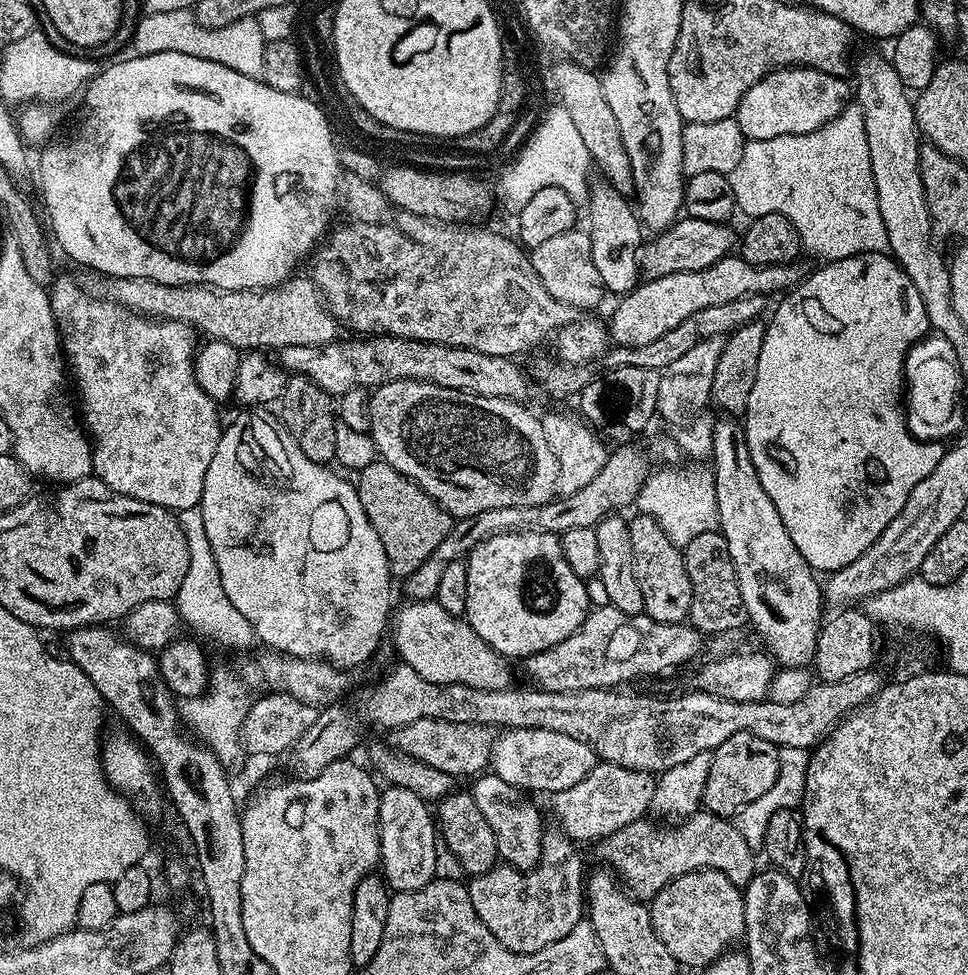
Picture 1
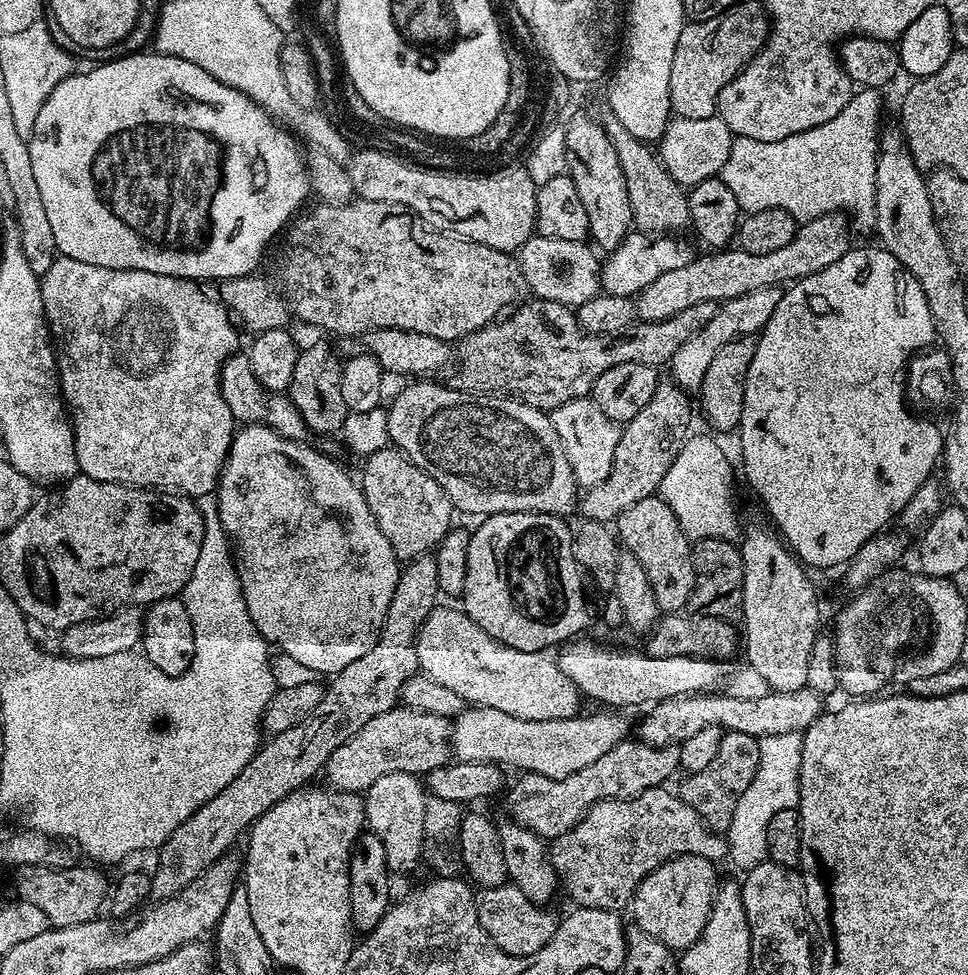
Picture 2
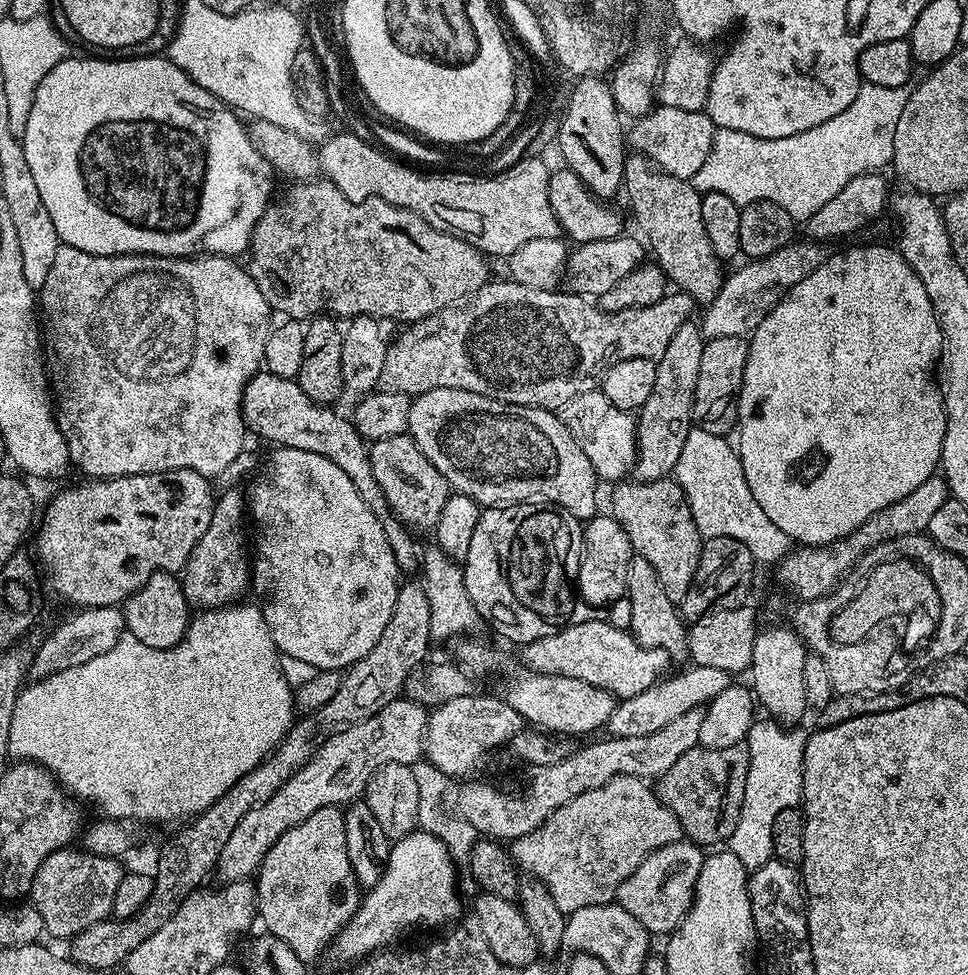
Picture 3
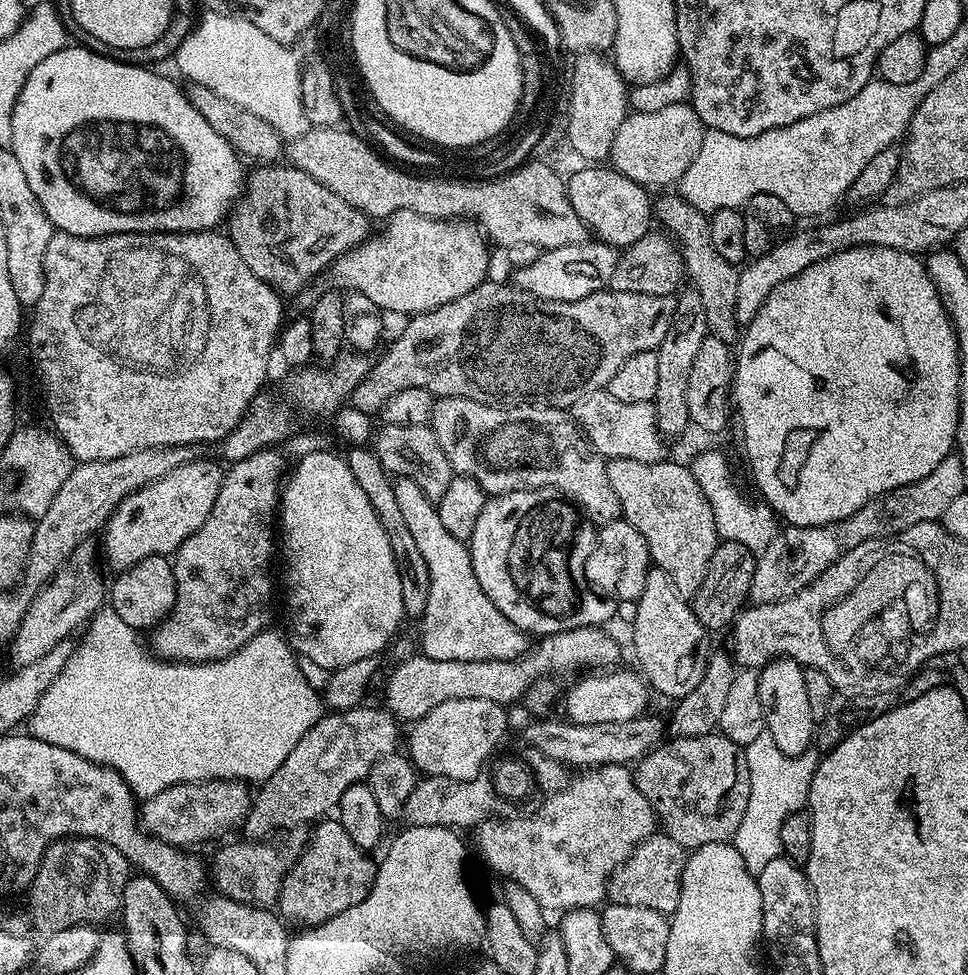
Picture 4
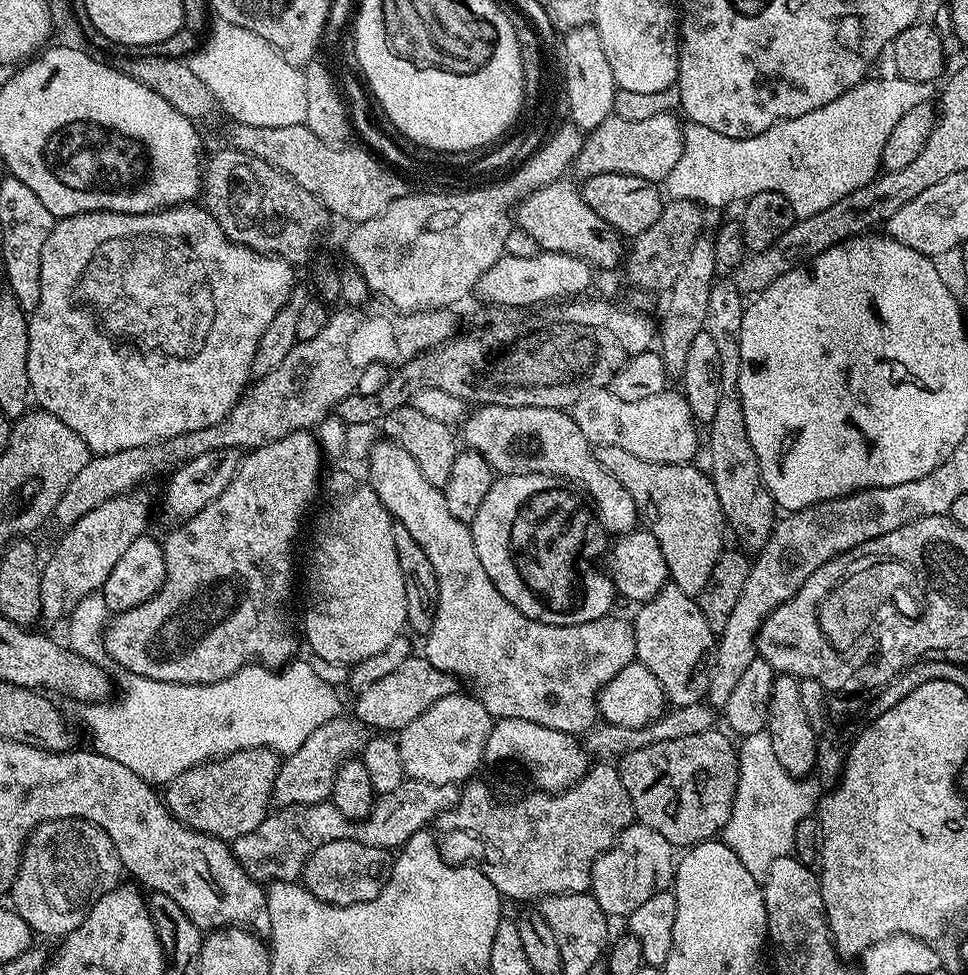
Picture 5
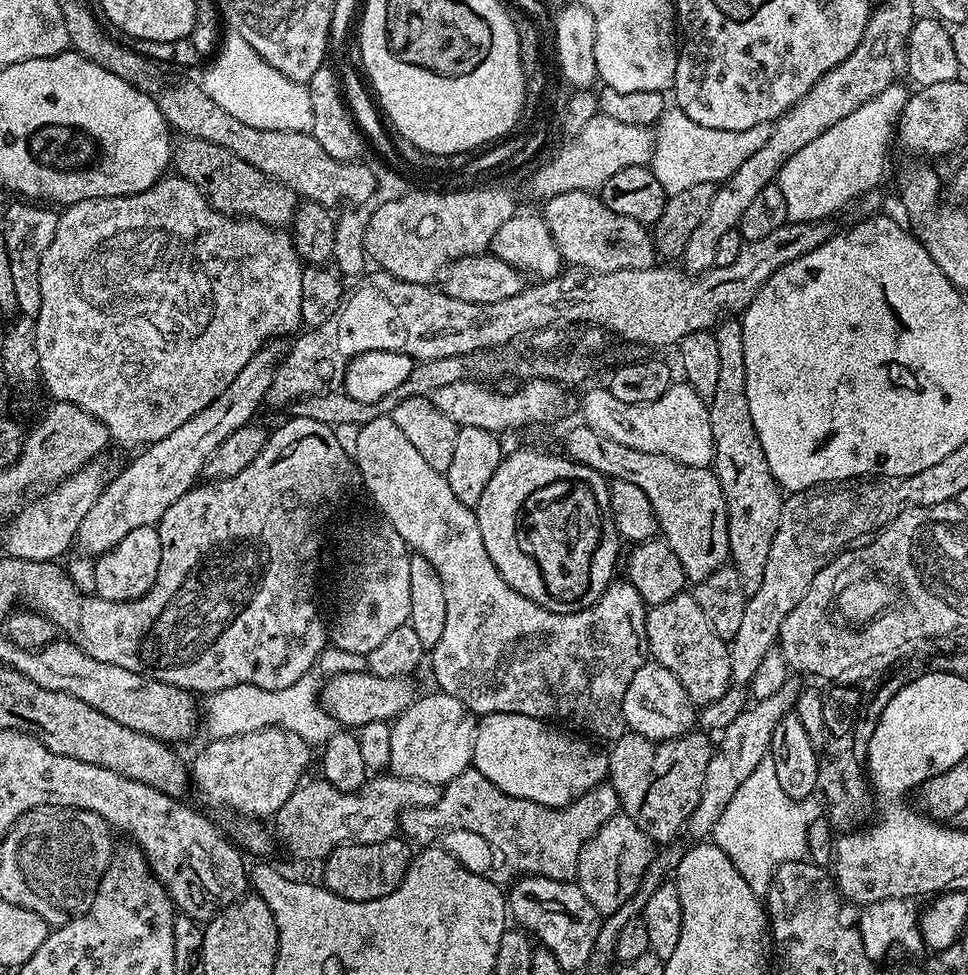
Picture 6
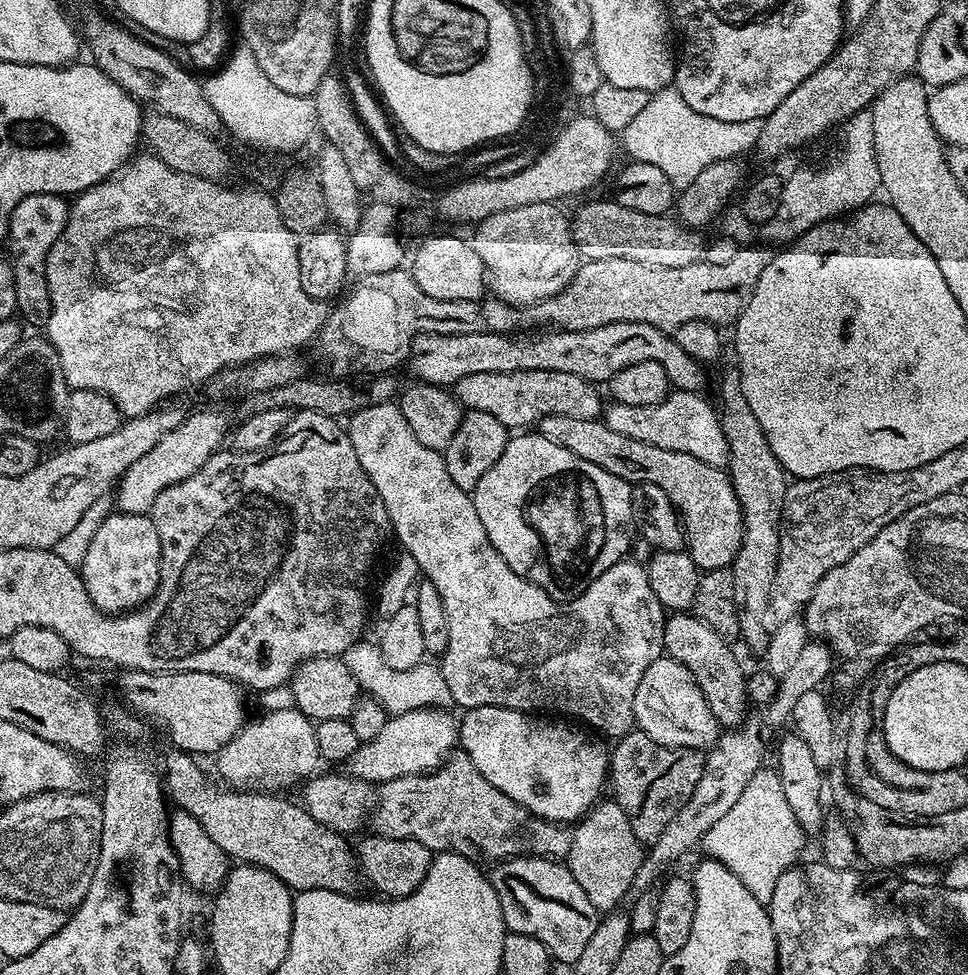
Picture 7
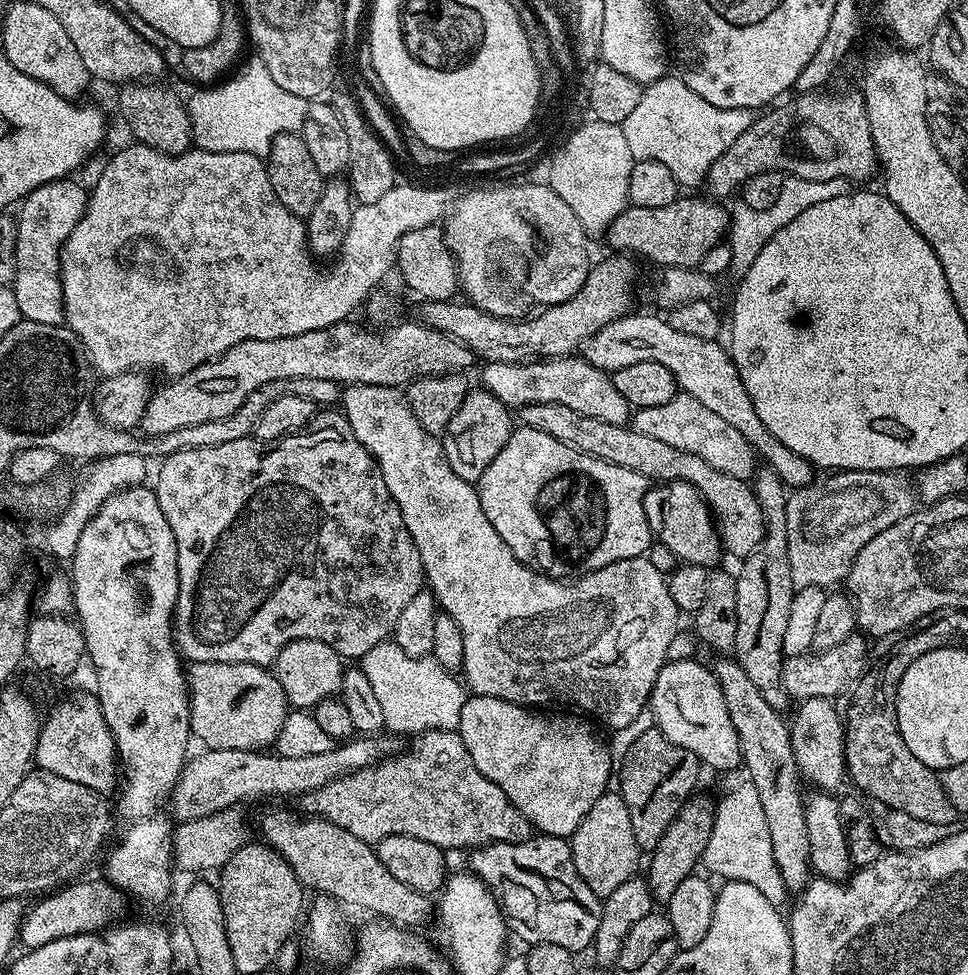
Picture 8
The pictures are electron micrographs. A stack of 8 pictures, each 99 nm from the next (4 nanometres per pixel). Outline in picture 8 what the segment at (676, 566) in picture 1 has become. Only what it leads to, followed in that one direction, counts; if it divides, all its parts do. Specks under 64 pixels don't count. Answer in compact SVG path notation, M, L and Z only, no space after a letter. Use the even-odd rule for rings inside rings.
M534 402L522 406L515 409L514 420L521 428L542 430L542 434L550 434L550 438L558 438L558 442L570 448L577 448L579 452L585 452L619 468L634 470L647 476L649 481L681 480L696 488L713 514L720 543L727 555L729 552L737 558L746 557L762 542L764 519L756 502L756 495L752 493L751 483L730 478L730 474L722 474L722 470L714 470L714 466L710 466L710 462L702 462L698 454L678 450L678 446L669 446L659 438L650 438L650 434L638 434L638 430L631 426L586 418L586 414L578 414L578 410L570 410L570 406L562 406L558 402Z

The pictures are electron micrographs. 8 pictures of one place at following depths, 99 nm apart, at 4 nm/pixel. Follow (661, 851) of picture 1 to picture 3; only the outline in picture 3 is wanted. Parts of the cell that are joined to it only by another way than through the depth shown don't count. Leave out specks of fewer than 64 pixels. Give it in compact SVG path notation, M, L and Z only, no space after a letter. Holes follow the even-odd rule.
M615 776L610 778L610 782L606 782L602 786L598 786L594 790L586 790L582 794L578 794L578 798L574 798L570 802L566 802L561 808L555 808L550 814L550 818L546 818L546 822L538 830L534 830L530 834L520 836L517 840L511 841L510 851L512 861L516 864L517 869L521 873L527 874L531 879L541 880L546 886L546 890L550 890L550 898L554 898L558 910L562 910L566 914L571 914L574 910L582 910L582 906L602 906L615 901L618 886L622 886L622 882L626 882L626 878L630 878L630 874L634 874L634 870L638 870L638 866L642 866L642 862L655 848L666 846L670 842L681 839L682 833L678 818L674 818L674 814L666 807L663 802L657 798L655 791L639 776Z

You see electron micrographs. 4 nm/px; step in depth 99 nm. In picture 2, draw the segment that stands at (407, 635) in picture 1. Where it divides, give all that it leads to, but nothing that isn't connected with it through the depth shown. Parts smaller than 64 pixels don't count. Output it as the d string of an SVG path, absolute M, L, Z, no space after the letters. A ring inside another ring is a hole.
M459 607L433 608L416 635L416 649L420 672L434 682L442 682L442 686L447 686L449 690L454 690L454 694L464 699L465 705L502 710L523 720L570 718L581 711L582 693L574 686L574 682L570 682L570 678L566 678L566 674L562 674L559 663L553 657L551 660L547 651L514 650L514 646L506 646L490 638L490 634L486 634L486 630L482 630L482 626L478 626L478 622L474 622Z

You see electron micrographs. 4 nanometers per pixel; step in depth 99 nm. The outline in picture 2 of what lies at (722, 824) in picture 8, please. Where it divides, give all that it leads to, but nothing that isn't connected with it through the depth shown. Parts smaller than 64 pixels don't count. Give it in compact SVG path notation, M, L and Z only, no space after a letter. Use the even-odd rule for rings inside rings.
M799 732L790 734L770 734L759 737L758 766L750 786L746 786L746 794L738 798L738 806L734 806L734 818L730 818L730 826L726 833L728 842L727 859L732 860L741 873L754 870L763 860L768 859L766 850L766 825L774 814L781 810L796 808L800 803L800 767L802 766L803 735Z

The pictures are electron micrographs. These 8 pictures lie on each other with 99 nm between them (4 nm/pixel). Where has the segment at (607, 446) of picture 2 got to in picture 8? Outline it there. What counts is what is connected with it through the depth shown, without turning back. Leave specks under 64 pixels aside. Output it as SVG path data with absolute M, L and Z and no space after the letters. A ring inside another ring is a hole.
M678 394L662 406L635 409L631 413L630 424L638 430L638 434L650 434L650 438L659 438L669 446L678 446L678 450L698 454L702 462L710 462L714 470L722 470L722 474L730 474L730 478L751 481L757 471L758 457L746 438L742 438L734 426L729 426L725 420L718 418L718 414L706 410L698 398Z

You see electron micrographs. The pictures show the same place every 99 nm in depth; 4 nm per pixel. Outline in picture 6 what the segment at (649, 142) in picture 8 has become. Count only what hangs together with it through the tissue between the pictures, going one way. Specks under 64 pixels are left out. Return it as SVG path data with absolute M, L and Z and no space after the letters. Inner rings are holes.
M672 106L665 111L664 117L654 126L656 148L652 152L650 165L654 178L662 182L662 190L668 196L686 190L698 182L719 185L729 180L768 140L770 128L767 124L750 126L750 130L710 130L710 126L698 126L694 118L686 118L681 108Z

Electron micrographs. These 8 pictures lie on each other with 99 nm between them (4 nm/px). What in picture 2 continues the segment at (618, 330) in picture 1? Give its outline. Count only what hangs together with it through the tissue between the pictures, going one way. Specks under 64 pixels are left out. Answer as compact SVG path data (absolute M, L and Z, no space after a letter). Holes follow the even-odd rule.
M831 212L803 221L797 227L794 238L790 238L790 246L782 246L782 250L774 250L770 254L750 254L732 246L727 250L712 250L704 254L708 256L697 255L686 266L681 266L679 270L666 270L662 278L654 278L650 286L642 289L635 297L636 315L644 322L665 320L689 306L695 306L697 302L723 302L750 294L750 290L784 286L810 274L818 274L818 270L826 270L826 266L838 262L838 258L848 252L848 228L850 232L850 220L845 213Z

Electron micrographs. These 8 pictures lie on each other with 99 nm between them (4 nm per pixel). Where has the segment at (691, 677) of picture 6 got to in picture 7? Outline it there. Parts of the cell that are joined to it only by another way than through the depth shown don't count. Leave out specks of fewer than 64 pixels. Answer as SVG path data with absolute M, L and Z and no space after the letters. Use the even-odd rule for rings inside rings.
M678 612L664 621L664 652L694 674L694 682L698 682L714 718L728 730L745 723L747 716L744 715L750 709L746 671L740 665L739 658L732 653L732 648L729 641L714 634L714 630L710 630L710 626L706 626L706 622L699 620L695 614Z

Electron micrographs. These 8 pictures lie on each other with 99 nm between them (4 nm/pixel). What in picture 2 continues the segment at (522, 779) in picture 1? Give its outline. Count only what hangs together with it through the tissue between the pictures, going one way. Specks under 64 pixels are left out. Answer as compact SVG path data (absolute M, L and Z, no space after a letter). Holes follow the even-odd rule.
M468 706L451 721L452 743L450 748L457 761L492 763L508 770L517 768L517 773L520 774L533 772L542 774L551 780L561 780L578 770L586 770L586 766L590 766L590 762L598 762L598 758L602 758L602 754L610 754L610 750L614 750L614 746L629 739L628 724L620 717L623 715L609 714L604 710L596 711L600 712L594 713L593 716L577 714L570 718L558 718L557 720L523 720L514 718L514 714L505 714L502 710Z

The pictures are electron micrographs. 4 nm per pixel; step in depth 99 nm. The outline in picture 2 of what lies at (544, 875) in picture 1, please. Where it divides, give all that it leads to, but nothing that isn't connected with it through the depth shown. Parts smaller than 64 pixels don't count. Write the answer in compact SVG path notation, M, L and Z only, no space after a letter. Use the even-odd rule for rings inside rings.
M510 882L493 888L480 888L476 892L476 913L482 930L486 930L488 939L492 943L497 944L500 949L511 956L533 956L538 954L538 950L542 950L542 946L546 946L550 942L550 938L554 938L558 916L555 916L551 912L552 910L551 907L530 902L530 898L526 898L526 894L522 894L522 890L518 890L518 886L514 886Z

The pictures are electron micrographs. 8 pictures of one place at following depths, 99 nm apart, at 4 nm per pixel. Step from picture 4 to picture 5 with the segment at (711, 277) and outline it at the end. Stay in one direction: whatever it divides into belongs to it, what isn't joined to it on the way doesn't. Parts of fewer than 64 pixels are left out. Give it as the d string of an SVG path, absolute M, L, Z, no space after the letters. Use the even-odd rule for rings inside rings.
M731 282L713 284L710 290L710 306L706 306L704 331L710 334L710 338L714 338L718 349L720 393L712 423L706 428L706 452L708 448L707 467L710 469L712 485L718 494L718 502L724 511L724 518L731 535L733 532L745 549L759 550L763 548L764 543L770 538L772 529L776 527L778 509L770 490L764 484L758 466L758 454L754 454L754 446L750 446L750 434L746 434L746 418L742 414L742 402L738 390L738 374L742 366L740 335L745 307L745 297L735 284Z

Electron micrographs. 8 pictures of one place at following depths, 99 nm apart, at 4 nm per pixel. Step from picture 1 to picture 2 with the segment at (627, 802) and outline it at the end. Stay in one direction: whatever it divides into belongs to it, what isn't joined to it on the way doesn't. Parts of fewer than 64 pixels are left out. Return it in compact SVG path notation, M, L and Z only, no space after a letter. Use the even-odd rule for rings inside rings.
M629 738L614 746L610 754L602 754L598 762L590 762L586 770L578 770L561 780L551 780L542 774L523 773L516 785L507 789L508 813L517 824L526 826L545 842L566 834L584 816L591 805L600 800L626 800L640 796L646 790L667 785L668 779L680 768L680 749L676 746L654 748Z

